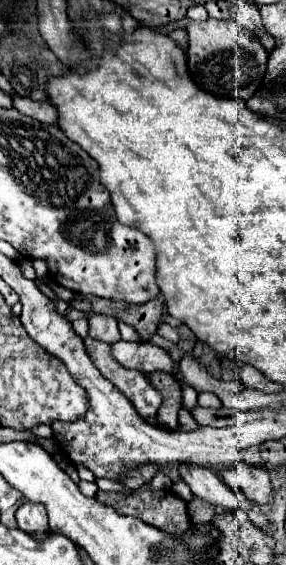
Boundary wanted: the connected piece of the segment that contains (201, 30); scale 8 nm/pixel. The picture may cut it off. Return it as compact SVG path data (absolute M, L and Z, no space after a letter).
M208 18L204 22L190 22L188 34L188 72L198 88L216 98L248 100L262 82L266 72L268 52L252 30L244 30L234 20Z

